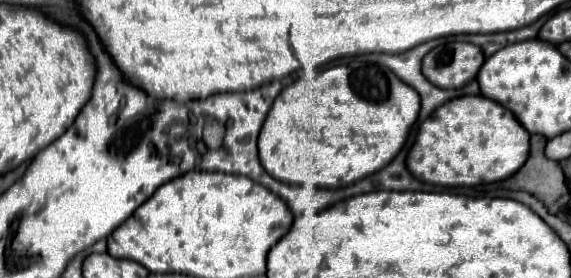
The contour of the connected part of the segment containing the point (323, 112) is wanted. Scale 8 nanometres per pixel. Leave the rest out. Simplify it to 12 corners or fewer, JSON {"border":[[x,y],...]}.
{"border":[[380,64],[304,72],[258,136],[280,182],[348,186],[402,150],[416,90]]}

